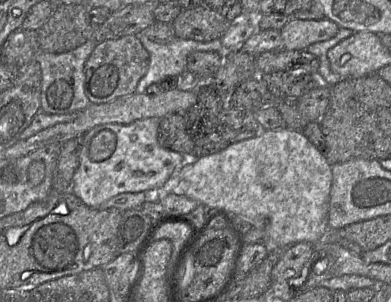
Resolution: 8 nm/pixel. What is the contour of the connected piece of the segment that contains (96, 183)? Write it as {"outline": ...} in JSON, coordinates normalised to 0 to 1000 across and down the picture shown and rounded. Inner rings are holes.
{"outline":[[[386,387],[332,411],[263,411],[192,454],[205,457],[205,507],[182,636],[225,685],[251,685],[309,639],[425,636],[435,589],[476,536],[476,520],[407,480],[402,437],[409,397]]]}

